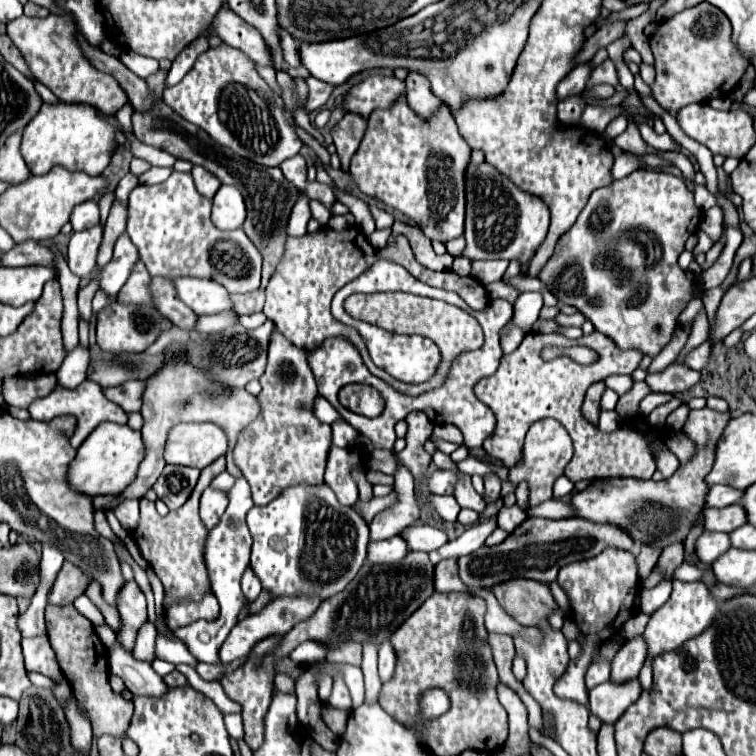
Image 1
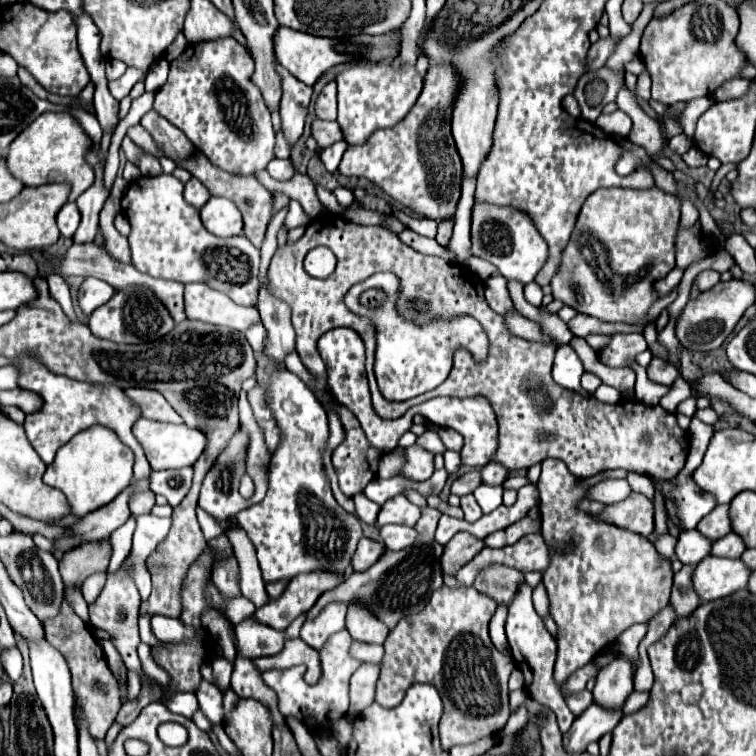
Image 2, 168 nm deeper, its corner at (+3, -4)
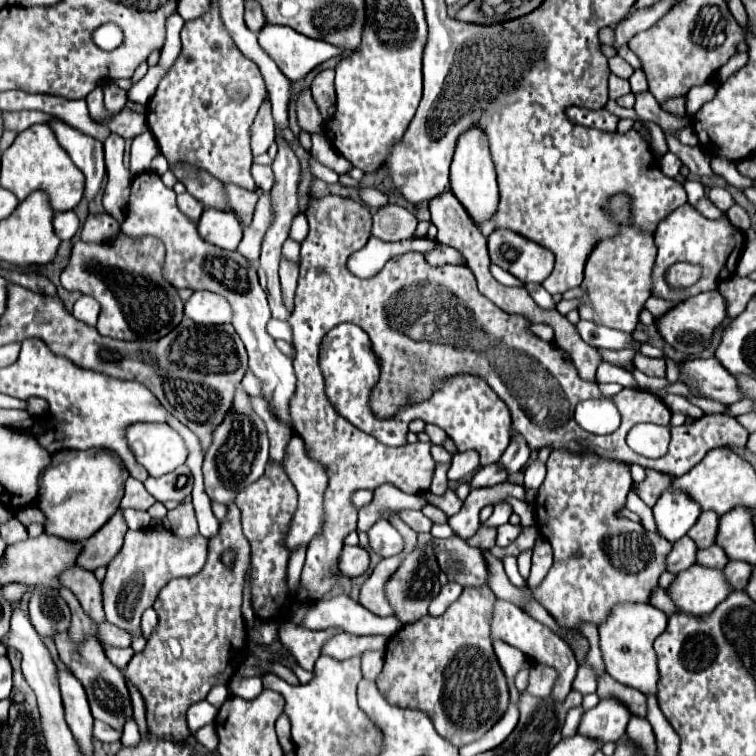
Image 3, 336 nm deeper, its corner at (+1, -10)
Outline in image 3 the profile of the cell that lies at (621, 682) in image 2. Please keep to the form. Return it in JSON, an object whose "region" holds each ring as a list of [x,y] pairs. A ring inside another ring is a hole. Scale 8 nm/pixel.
{"region":[[[602,698],[592,710],[586,710],[578,732],[600,742],[616,742],[626,734],[630,712],[616,698]]]}

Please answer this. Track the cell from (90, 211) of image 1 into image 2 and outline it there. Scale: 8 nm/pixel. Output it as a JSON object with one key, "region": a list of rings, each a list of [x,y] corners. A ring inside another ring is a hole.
{"region":[[[74,202],[64,204],[64,206],[60,208],[58,218],[60,218],[60,220],[58,220],[60,234],[62,234],[64,238],[72,238],[72,236],[74,236],[74,232],[76,232],[76,228],[78,228],[78,220],[80,220],[76,204],[74,204]]]}

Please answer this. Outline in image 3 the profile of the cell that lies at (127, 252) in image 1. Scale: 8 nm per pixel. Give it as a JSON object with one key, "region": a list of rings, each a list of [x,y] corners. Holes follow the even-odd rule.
{"region":[[[82,294],[82,296],[76,300],[72,314],[74,314],[78,320],[94,326],[94,324],[96,324],[96,318],[98,318],[98,312],[100,312],[100,304],[96,302],[96,298]]]}

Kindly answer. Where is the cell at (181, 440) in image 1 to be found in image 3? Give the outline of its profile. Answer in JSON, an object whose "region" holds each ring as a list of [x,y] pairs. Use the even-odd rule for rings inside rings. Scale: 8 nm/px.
{"region":[[[164,422],[132,424],[126,430],[126,438],[136,460],[154,478],[172,472],[188,458],[188,448],[182,436]]]}

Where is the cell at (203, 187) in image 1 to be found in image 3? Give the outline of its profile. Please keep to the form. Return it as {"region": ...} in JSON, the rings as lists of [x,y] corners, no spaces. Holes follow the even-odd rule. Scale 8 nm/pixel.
{"region":[[[184,192],[184,194],[178,196],[178,206],[194,222],[198,222],[200,216],[202,216],[202,212],[204,212],[204,204],[196,202],[196,198],[192,198],[192,194],[188,194],[188,192]]]}

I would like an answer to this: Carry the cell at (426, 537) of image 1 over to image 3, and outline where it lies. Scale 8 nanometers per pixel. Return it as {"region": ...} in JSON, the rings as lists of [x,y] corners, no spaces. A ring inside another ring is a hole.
{"region":[[[378,520],[368,530],[368,540],[372,552],[380,554],[382,558],[396,556],[404,550],[404,538],[398,534],[398,530],[388,520]]]}

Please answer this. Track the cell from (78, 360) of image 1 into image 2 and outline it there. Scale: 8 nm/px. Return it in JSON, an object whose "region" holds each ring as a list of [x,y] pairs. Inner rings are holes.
{"region":[[[48,274],[46,276],[48,280],[48,286],[50,286],[50,294],[60,302],[60,306],[64,308],[64,312],[74,320],[74,310],[72,310],[72,300],[70,300],[70,292],[68,292],[68,286],[64,282],[64,278],[60,274]]]}

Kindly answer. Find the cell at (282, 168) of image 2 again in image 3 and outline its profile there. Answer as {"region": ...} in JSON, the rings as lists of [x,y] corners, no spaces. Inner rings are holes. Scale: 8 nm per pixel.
{"region":[[[254,164],[252,166],[252,178],[256,180],[256,186],[262,188],[264,192],[270,192],[272,186],[274,186],[274,172],[272,172],[270,166]]]}

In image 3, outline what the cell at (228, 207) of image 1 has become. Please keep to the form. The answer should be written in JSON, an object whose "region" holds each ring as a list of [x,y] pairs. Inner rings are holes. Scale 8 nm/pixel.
{"region":[[[206,208],[202,218],[198,220],[200,236],[224,250],[236,250],[242,240],[242,224],[236,214],[216,208]]]}

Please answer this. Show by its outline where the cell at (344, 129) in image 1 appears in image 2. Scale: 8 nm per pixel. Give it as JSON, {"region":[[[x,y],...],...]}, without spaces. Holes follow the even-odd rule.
{"region":[[[314,120],[312,122],[312,138],[318,142],[320,148],[326,148],[338,140],[342,140],[342,132],[336,122],[324,122],[324,120]]]}

